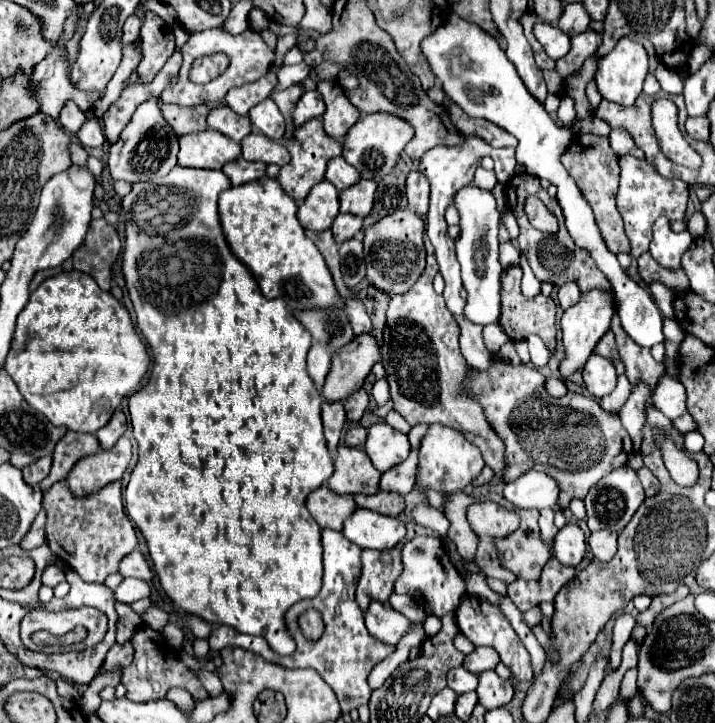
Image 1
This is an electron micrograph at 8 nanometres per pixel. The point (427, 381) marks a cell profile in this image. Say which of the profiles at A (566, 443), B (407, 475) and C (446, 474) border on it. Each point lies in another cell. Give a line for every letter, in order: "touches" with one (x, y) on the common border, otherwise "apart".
A: touches (487, 421)
B: apart
C: touches (464, 438)

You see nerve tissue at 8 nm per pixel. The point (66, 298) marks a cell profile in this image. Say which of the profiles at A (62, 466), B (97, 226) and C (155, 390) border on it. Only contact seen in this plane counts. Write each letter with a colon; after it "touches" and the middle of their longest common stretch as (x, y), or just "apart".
A: touches (80, 431)
B: touches (92, 278)
C: touches (148, 349)

